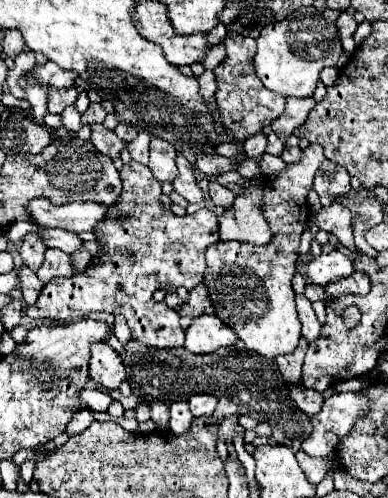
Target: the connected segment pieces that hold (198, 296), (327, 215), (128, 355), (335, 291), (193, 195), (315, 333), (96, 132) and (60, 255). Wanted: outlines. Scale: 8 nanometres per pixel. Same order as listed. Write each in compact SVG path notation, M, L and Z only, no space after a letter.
M205 284L195 286L195 288L189 292L187 302L183 302L183 306L179 308L179 316L181 316L181 326L183 326L183 330L187 330L187 326L189 326L197 316L213 314L213 312L215 312L215 310L211 308L211 300L209 300L209 296L207 296Z
M335 201L328 208L322 208L316 213L313 220L321 230L335 234L343 246L355 250L351 234L351 212L346 207Z
M301 338L299 346L287 354L279 356L275 360L267 360L259 354L251 354L243 346L241 340L237 340L229 348L219 348L213 354L191 354L185 348L171 348L171 350L159 350L153 346L143 346L139 340L131 340L123 346L119 356L123 358L123 364L127 366L127 382L131 384L131 390L135 396L147 400L147 402L165 402L171 404L175 400L187 400L191 394L215 394L217 398L237 398L239 402L239 414L249 414L257 422L269 422L273 426L273 440L277 444L289 446L303 472L309 476L311 482L321 482L325 474L331 470L329 460L325 458L311 458L301 450L301 442L309 436L311 430L311 418L301 412L287 390L287 378L299 380L303 358L307 352L307 340Z
M355 270L347 278L339 278L339 282L331 282L331 286L325 286L325 302L333 302L343 294L367 294L369 290L371 282L367 274Z
M177 156L177 168L179 168L179 174L177 178L173 180L173 188L175 192L179 192L183 198L187 198L191 204L199 204L203 202L203 196L201 196L201 190L197 186L197 180L193 176L193 164L185 158L185 156Z
M295 294L295 302L297 302L297 312L299 312L299 320L301 320L301 334L313 342L319 338L319 330L321 324L313 312L311 302L305 298L305 294Z
M93 124L91 130L93 130L93 132L91 132L89 142L93 142L93 146L95 146L101 154L109 156L111 160L119 158L121 148L125 148L127 144L125 144L125 142L123 142L115 132L107 130L103 124Z
M49 248L45 252L45 260L41 264L41 268L37 270L37 278L46 284L54 278L67 278L67 276L73 276L75 270L71 266L71 260L69 260L69 254L65 252L59 252L55 248Z

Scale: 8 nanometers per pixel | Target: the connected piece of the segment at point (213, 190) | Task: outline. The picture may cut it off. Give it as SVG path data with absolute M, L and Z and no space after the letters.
M209 182L209 196L211 196L211 200L213 200L215 206L219 206L219 208L229 206L229 190L223 188L221 184Z

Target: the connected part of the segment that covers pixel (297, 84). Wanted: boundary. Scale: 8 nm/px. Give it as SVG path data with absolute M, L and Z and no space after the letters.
M313 8L297 10L283 22L267 24L255 42L257 42L257 52L253 58L253 66L259 80L267 90L277 92L285 98L311 96L317 86L319 72L325 66L335 66L343 52L337 26L329 24L323 18L323 14Z

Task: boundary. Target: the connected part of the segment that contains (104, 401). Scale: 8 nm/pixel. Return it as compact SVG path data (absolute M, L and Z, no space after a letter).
M85 386L83 392L85 392L83 402L87 402L95 412L107 412L107 408L111 404L111 396L107 392L95 390L93 386Z

